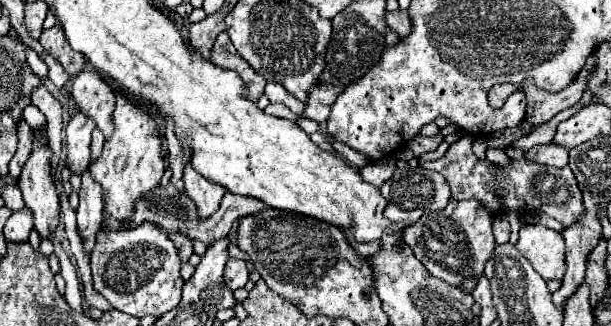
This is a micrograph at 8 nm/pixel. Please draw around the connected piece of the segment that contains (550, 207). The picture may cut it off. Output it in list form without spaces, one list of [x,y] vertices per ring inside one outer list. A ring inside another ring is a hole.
[[[464,135],[453,145],[449,145],[445,157],[437,161],[421,161],[419,165],[429,171],[437,171],[445,177],[445,181],[451,187],[451,193],[457,201],[463,199],[479,199],[485,201],[487,209],[491,213],[497,213],[499,207],[513,209],[513,211],[523,211],[517,205],[525,205],[531,211],[541,211],[547,213],[549,217],[561,221],[565,227],[567,223],[573,223],[573,219],[583,213],[583,201],[581,201],[581,191],[577,187],[575,175],[569,167],[555,169],[555,167],[543,167],[539,163],[527,163],[525,159],[521,161],[511,161],[505,167],[495,167],[493,163],[485,159],[477,159],[472,151],[473,136]]]

